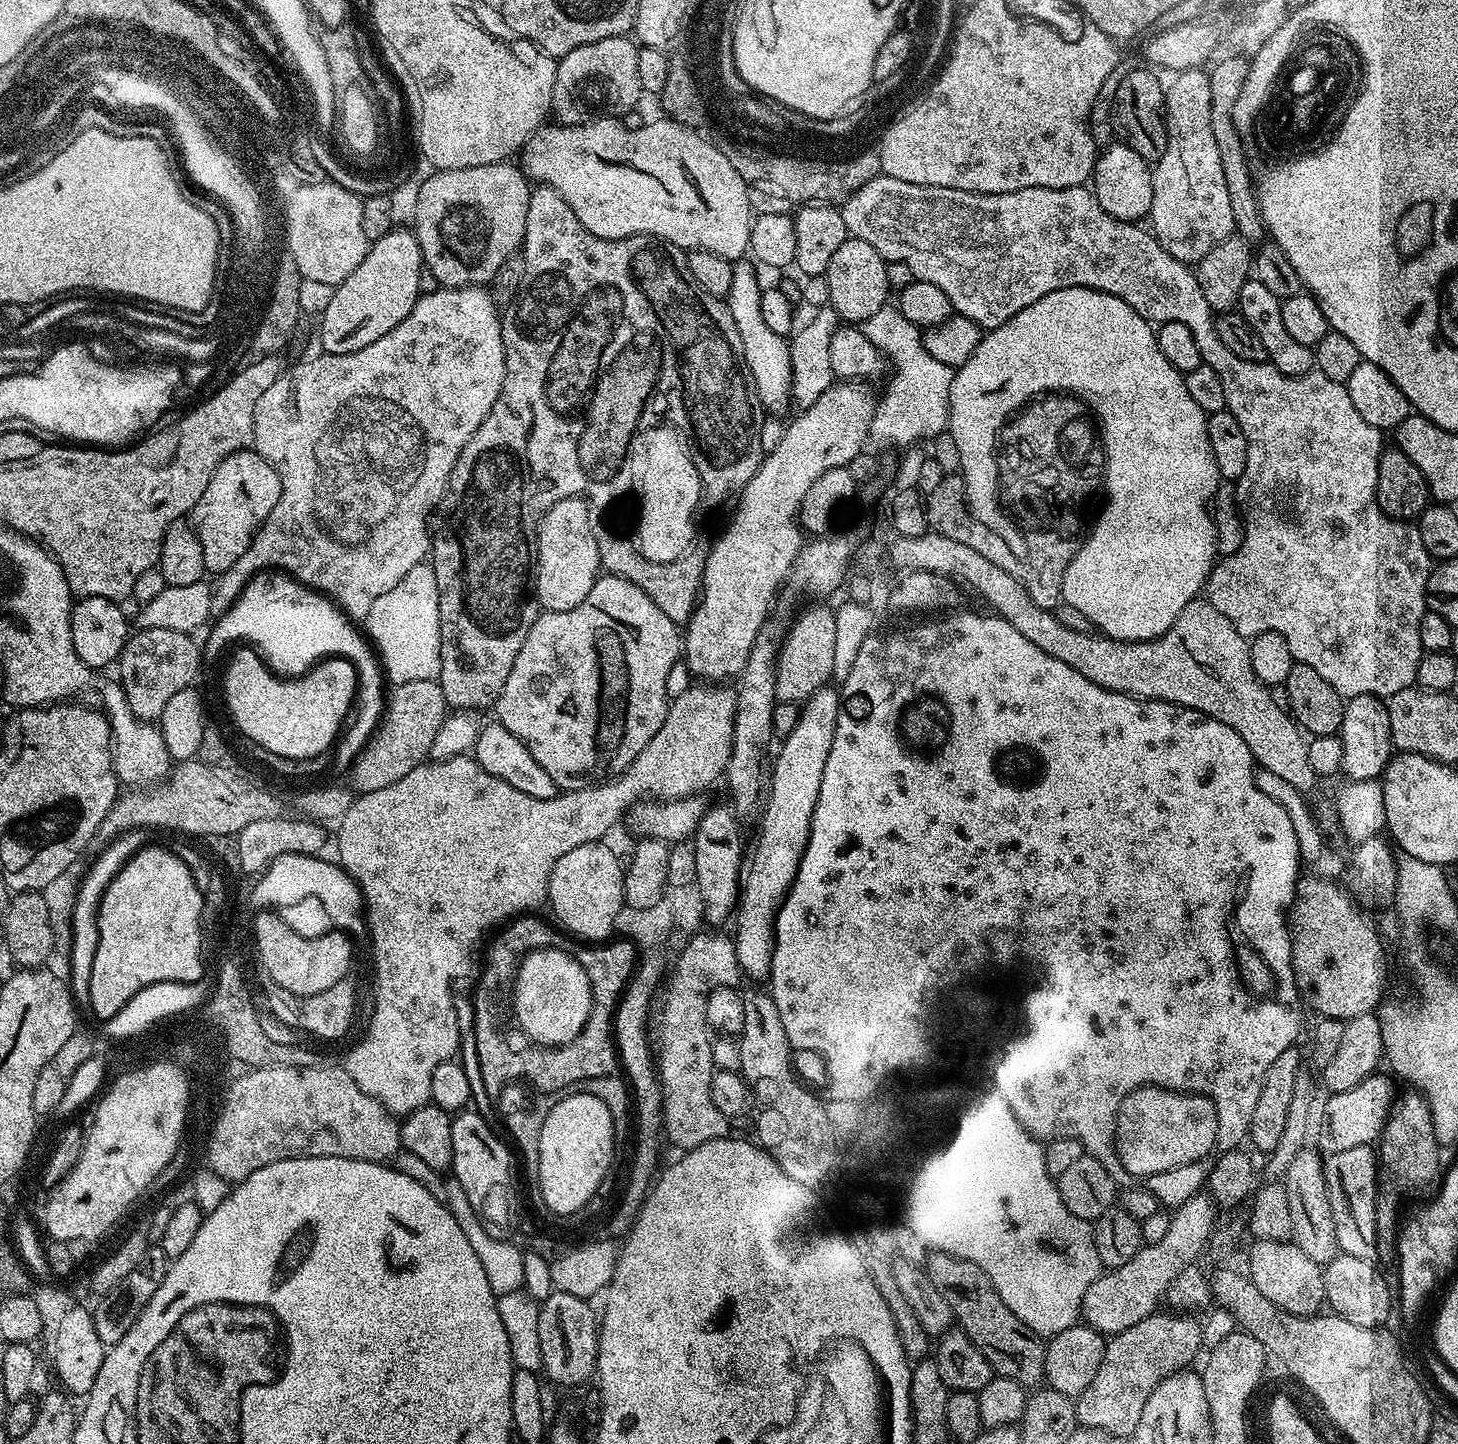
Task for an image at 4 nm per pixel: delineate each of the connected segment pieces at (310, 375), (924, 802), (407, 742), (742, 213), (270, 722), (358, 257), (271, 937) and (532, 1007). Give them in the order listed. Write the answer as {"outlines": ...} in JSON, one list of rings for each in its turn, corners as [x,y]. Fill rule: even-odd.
{"outlines":[[[[477,286],[475,288],[446,288],[439,287],[434,293],[426,293],[421,295],[417,300],[414,310],[410,310],[410,314],[406,314],[406,318],[402,318],[402,322],[398,322],[398,326],[394,326],[394,330],[390,330],[390,334],[382,334],[382,338],[378,338],[378,342],[370,342],[370,346],[362,346],[362,350],[354,350],[350,354],[342,354],[341,356],[330,356],[327,354],[319,354],[313,360],[308,360],[305,364],[296,364],[292,369],[281,371],[280,379],[270,386],[258,398],[258,406],[254,406],[254,434],[252,435],[252,444],[255,452],[262,458],[266,458],[266,462],[270,462],[270,466],[274,466],[274,470],[280,479],[280,501],[274,506],[274,510],[266,518],[264,527],[256,533],[254,542],[250,542],[250,550],[246,550],[246,554],[242,554],[242,558],[238,558],[238,562],[234,562],[234,566],[230,566],[230,570],[219,573],[214,580],[214,591],[210,600],[210,610],[212,616],[219,618],[227,614],[230,606],[240,597],[242,590],[253,576],[258,572],[265,570],[279,570],[288,573],[289,576],[300,581],[301,584],[307,584],[309,588],[325,595],[333,604],[337,605],[342,613],[356,622],[363,620],[370,614],[370,606],[374,606],[377,598],[382,598],[382,594],[387,594],[390,590],[394,590],[394,586],[398,586],[398,582],[402,582],[402,578],[406,578],[406,574],[410,574],[410,570],[414,570],[414,566],[425,563],[426,557],[429,555],[432,546],[432,537],[430,535],[430,520],[428,524],[428,515],[437,511],[440,499],[444,496],[444,492],[448,488],[450,482],[450,474],[454,470],[454,466],[458,462],[458,458],[462,454],[462,450],[466,446],[466,442],[470,442],[470,438],[474,434],[474,430],[478,430],[478,426],[482,426],[482,422],[486,418],[486,414],[490,414],[490,410],[494,406],[494,402],[498,398],[498,394],[504,385],[504,343],[502,342],[502,330],[500,329],[500,321],[502,319],[501,309],[495,300],[492,299],[492,293],[487,287]]],[[[952,610],[952,611],[949,611],[949,612],[948,612],[948,613],[947,613],[947,614],[944,614],[944,615],[941,615],[941,616],[940,616],[940,617],[939,617],[939,618],[928,618],[928,619],[925,619],[925,620],[928,620],[928,621],[926,621],[926,622],[925,622],[925,624],[916,624],[916,625],[914,625],[914,626],[913,626],[913,628],[896,628],[896,629],[894,629],[894,630],[893,630],[893,632],[880,632],[880,631],[877,631],[877,632],[876,632],[876,633],[875,633],[875,634],[873,634],[873,635],[871,635],[871,636],[868,636],[868,637],[867,637],[867,638],[866,638],[866,642],[862,642],[862,646],[861,646],[861,647],[860,647],[860,649],[858,649],[858,659],[856,659],[856,660],[855,660],[855,661],[854,661],[854,666],[850,666],[850,674],[846,674],[846,675],[845,675],[845,676],[844,676],[844,677],[842,677],[842,683],[841,683],[841,684],[844,684],[844,685],[842,685],[842,686],[841,686],[841,685],[839,685],[839,688],[838,688],[838,691],[839,691],[839,694],[840,694],[840,709],[839,709],[839,710],[838,710],[838,718],[837,718],[837,719],[836,719],[836,729],[835,729],[835,730],[834,730],[834,746],[830,746],[830,758],[826,758],[826,770],[825,770],[825,771],[824,771],[824,773],[823,773],[823,774],[822,774],[822,790],[821,790],[821,791],[820,791],[820,793],[819,793],[819,794],[818,794],[818,806],[814,806],[814,818],[813,818],[813,819],[812,819],[812,825],[811,825],[811,826],[810,826],[810,838],[809,838],[809,839],[808,839],[808,845],[807,845],[807,846],[806,846],[806,850],[805,850],[805,851],[804,851],[804,853],[803,853],[803,854],[802,854],[802,862],[801,862],[801,863],[800,863],[800,865],[799,865],[799,866],[798,866],[798,874],[797,874],[797,875],[796,875],[796,877],[795,877],[795,878],[794,878],[794,882],[793,882],[793,883],[792,883],[792,888],[791,888],[791,889],[790,889],[790,891],[788,891],[788,896],[787,896],[787,897],[786,897],[786,899],[785,899],[785,900],[784,900],[784,904],[783,904],[783,906],[781,906],[781,907],[780,907],[780,911],[779,911],[779,912],[777,912],[777,914],[776,914],[776,945],[775,945],[775,946],[774,946],[774,950],[773,950],[773,951],[772,951],[772,974],[771,974],[771,977],[770,977],[770,985],[771,985],[771,984],[772,984],[772,988],[771,988],[771,987],[770,987],[770,995],[771,995],[771,998],[772,998],[772,1001],[774,1001],[774,1002],[775,1002],[775,1003],[776,1003],[776,1005],[777,1005],[777,1006],[778,1006],[778,1014],[779,1014],[779,1015],[780,1015],[780,1017],[781,1017],[781,1018],[782,1018],[782,1026],[786,1026],[786,1038],[787,1038],[787,1039],[788,1039],[788,1042],[789,1042],[789,1044],[791,1044],[791,1045],[792,1045],[792,1047],[793,1047],[793,1049],[796,1049],[796,1050],[799,1050],[799,1051],[800,1051],[800,1048],[801,1048],[801,1050],[802,1050],[802,1051],[804,1051],[804,1052],[813,1052],[813,1054],[814,1054],[814,1055],[816,1055],[816,1056],[820,1056],[820,1060],[821,1060],[821,1062],[822,1062],[822,1063],[824,1063],[824,1072],[825,1072],[825,1074],[826,1074],[826,1075],[828,1075],[828,1096],[829,1096],[829,1097],[828,1097],[828,1096],[827,1096],[827,1099],[828,1099],[828,1100],[829,1100],[829,1101],[831,1101],[831,1100],[830,1100],[830,1099],[832,1099],[832,1100],[849,1100],[849,1102],[850,1102],[850,1103],[852,1103],[852,1104],[853,1104],[853,1106],[856,1106],[856,1105],[859,1105],[859,1104],[860,1104],[860,1103],[861,1103],[861,1102],[868,1102],[868,1101],[871,1101],[871,1100],[872,1100],[872,1099],[873,1099],[873,1097],[875,1097],[875,1096],[872,1096],[872,1095],[874,1095],[874,1094],[875,1094],[875,1092],[876,1092],[876,1091],[878,1091],[878,1090],[879,1090],[879,1088],[880,1088],[880,1087],[882,1087],[882,1086],[883,1086],[883,1084],[884,1084],[884,1083],[886,1083],[886,1082],[887,1082],[887,1080],[888,1080],[888,1079],[890,1079],[890,1078],[891,1078],[891,1076],[896,1076],[896,1075],[898,1075],[898,1074],[899,1074],[899,1072],[928,1072],[928,1071],[930,1071],[930,1070],[931,1070],[931,1068],[960,1068],[960,1067],[964,1067],[964,1068],[968,1068],[968,1067],[972,1067],[972,1068],[981,1068],[981,1070],[982,1070],[982,1071],[984,1071],[984,1072],[988,1072],[988,1076],[989,1076],[989,1078],[990,1078],[990,1079],[992,1079],[992,1084],[993,1084],[993,1085],[992,1085],[992,1084],[991,1084],[991,1087],[992,1087],[992,1088],[993,1088],[993,1089],[995,1089],[995,1091],[996,1091],[996,1092],[997,1092],[997,1093],[999,1093],[999,1095],[1001,1095],[1001,1096],[1003,1096],[1003,1098],[1004,1098],[1004,1101],[1006,1101],[1006,1102],[1007,1102],[1007,1103],[1008,1103],[1008,1105],[1009,1105],[1009,1106],[1011,1106],[1011,1107],[1012,1107],[1012,1113],[1014,1113],[1014,1114],[1015,1114],[1015,1115],[1016,1115],[1016,1117],[1017,1117],[1017,1118],[1018,1118],[1018,1122],[1019,1122],[1019,1123],[1020,1123],[1020,1124],[1021,1124],[1021,1125],[1022,1125],[1022,1126],[1023,1126],[1023,1128],[1025,1128],[1025,1129],[1026,1129],[1026,1131],[1028,1131],[1028,1132],[1029,1132],[1029,1134],[1030,1134],[1030,1135],[1032,1135],[1032,1136],[1034,1136],[1034,1137],[1036,1137],[1036,1139],[1037,1139],[1037,1140],[1039,1140],[1039,1141],[1041,1141],[1041,1142],[1051,1142],[1051,1141],[1053,1141],[1053,1140],[1061,1140],[1061,1139],[1062,1139],[1062,1138],[1070,1138],[1070,1139],[1071,1139],[1071,1140],[1076,1140],[1076,1141],[1078,1141],[1078,1143],[1080,1143],[1080,1144],[1081,1144],[1081,1145],[1082,1145],[1082,1146],[1083,1146],[1083,1148],[1084,1148],[1084,1151],[1085,1151],[1085,1153],[1087,1153],[1087,1155],[1089,1155],[1089,1156],[1093,1156],[1093,1157],[1094,1157],[1094,1158],[1098,1158],[1098,1162],[1102,1162],[1102,1166],[1106,1166],[1106,1171],[1108,1171],[1108,1172],[1109,1172],[1109,1174],[1110,1174],[1110,1178],[1114,1178],[1114,1182],[1115,1182],[1115,1183],[1116,1183],[1116,1185],[1118,1185],[1118,1186],[1124,1186],[1124,1185],[1127,1185],[1127,1184],[1128,1184],[1128,1183],[1129,1183],[1129,1180],[1130,1180],[1130,1177],[1129,1177],[1129,1175],[1128,1175],[1128,1172],[1127,1172],[1127,1171],[1126,1171],[1126,1170],[1125,1170],[1125,1169],[1124,1169],[1124,1168],[1123,1168],[1123,1166],[1121,1166],[1121,1164],[1120,1164],[1120,1162],[1119,1162],[1119,1156],[1118,1156],[1118,1154],[1117,1154],[1117,1153],[1116,1153],[1116,1115],[1117,1115],[1117,1114],[1118,1114],[1118,1110],[1119,1110],[1119,1106],[1121,1106],[1121,1105],[1122,1105],[1122,1100],[1123,1100],[1123,1099],[1124,1099],[1124,1098],[1126,1098],[1126,1096],[1127,1096],[1127,1095],[1128,1095],[1128,1094],[1130,1094],[1130,1092],[1131,1092],[1131,1091],[1134,1091],[1134,1090],[1138,1090],[1138,1089],[1139,1089],[1139,1088],[1140,1088],[1140,1087],[1150,1087],[1150,1086],[1154,1086],[1154,1087],[1162,1087],[1162,1088],[1168,1088],[1168,1089],[1169,1089],[1169,1090],[1170,1090],[1170,1091],[1176,1091],[1176,1092],[1182,1092],[1182,1093],[1196,1093],[1196,1094],[1198,1094],[1198,1095],[1200,1095],[1200,1096],[1206,1096],[1206,1097],[1208,1097],[1208,1098],[1209,1098],[1209,1099],[1211,1099],[1211,1100],[1212,1100],[1212,1102],[1213,1102],[1213,1104],[1214,1104],[1214,1106],[1215,1106],[1215,1107],[1216,1107],[1216,1108],[1217,1108],[1217,1140],[1216,1140],[1216,1145],[1215,1145],[1215,1147],[1216,1147],[1216,1148],[1217,1148],[1217,1149],[1219,1149],[1219,1151],[1220,1151],[1220,1152],[1228,1152],[1228,1151],[1229,1151],[1229,1150],[1230,1150],[1230,1149],[1231,1149],[1231,1148],[1240,1148],[1240,1147],[1241,1147],[1241,1145],[1243,1145],[1243,1143],[1245,1143],[1245,1141],[1247,1141],[1247,1140],[1248,1140],[1248,1131],[1249,1131],[1249,1130],[1250,1130],[1250,1122],[1251,1122],[1251,1121],[1252,1121],[1252,1119],[1253,1119],[1253,1118],[1254,1118],[1254,1110],[1255,1110],[1255,1108],[1257,1108],[1257,1106],[1258,1106],[1258,1098],[1259,1098],[1259,1096],[1261,1096],[1261,1094],[1262,1094],[1262,1086],[1263,1086],[1263,1085],[1264,1085],[1264,1083],[1265,1083],[1265,1082],[1266,1082],[1266,1070],[1270,1070],[1270,1066],[1274,1066],[1274,1062],[1275,1062],[1275,1060],[1277,1060],[1277,1058],[1278,1058],[1278,1054],[1282,1054],[1282,1050],[1286,1050],[1286,1049],[1287,1049],[1287,1048],[1291,1048],[1291,1047],[1293,1047],[1293,1045],[1295,1045],[1295,1044],[1296,1044],[1296,1043],[1297,1043],[1297,1041],[1296,1041],[1296,1039],[1298,1039],[1298,1038],[1299,1038],[1299,1036],[1300,1036],[1300,1008],[1301,1008],[1301,1009],[1302,1009],[1302,1001],[1301,1001],[1301,999],[1300,999],[1300,994],[1299,994],[1299,992],[1297,992],[1297,991],[1296,991],[1296,979],[1295,979],[1295,978],[1294,978],[1294,970],[1293,970],[1293,969],[1292,969],[1292,934],[1291,934],[1291,932],[1289,932],[1289,930],[1288,930],[1288,918],[1287,918],[1287,915],[1288,915],[1288,913],[1289,913],[1289,911],[1290,911],[1290,909],[1291,909],[1291,906],[1292,906],[1292,899],[1293,899],[1293,898],[1295,898],[1295,896],[1296,896],[1296,882],[1297,882],[1297,880],[1299,880],[1299,879],[1300,879],[1300,877],[1301,877],[1301,875],[1302,875],[1302,861],[1301,861],[1301,858],[1300,858],[1300,851],[1299,851],[1299,850],[1298,850],[1298,838],[1294,838],[1294,825],[1292,825],[1292,824],[1291,824],[1291,822],[1290,822],[1290,817],[1288,817],[1288,816],[1287,816],[1287,815],[1286,815],[1286,810],[1282,810],[1282,806],[1278,806],[1278,802],[1274,802],[1274,798],[1266,798],[1266,794],[1262,794],[1262,790],[1258,790],[1258,786],[1257,786],[1257,785],[1256,785],[1256,773],[1257,773],[1257,769],[1256,769],[1256,768],[1255,768],[1255,767],[1254,767],[1254,761],[1253,761],[1253,759],[1252,759],[1252,755],[1251,755],[1251,754],[1250,754],[1250,746],[1246,746],[1246,742],[1242,742],[1242,738],[1241,738],[1241,737],[1240,737],[1240,736],[1239,736],[1239,735],[1238,735],[1238,730],[1234,730],[1234,729],[1233,729],[1233,728],[1232,728],[1232,727],[1230,727],[1230,726],[1229,726],[1229,725],[1228,725],[1228,724],[1227,724],[1227,723],[1226,723],[1226,722],[1218,722],[1218,721],[1217,721],[1217,720],[1215,720],[1215,719],[1214,719],[1214,718],[1210,718],[1210,717],[1209,717],[1209,716],[1207,716],[1207,715],[1206,715],[1206,714],[1202,714],[1202,713],[1201,713],[1201,712],[1199,712],[1199,711],[1198,711],[1198,710],[1194,710],[1194,709],[1193,709],[1193,708],[1183,708],[1183,707],[1182,707],[1182,706],[1178,706],[1178,705],[1177,705],[1177,704],[1167,704],[1167,702],[1165,702],[1165,700],[1142,700],[1142,699],[1140,699],[1140,697],[1138,697],[1138,696],[1127,696],[1127,695],[1126,695],[1126,693],[1125,693],[1125,692],[1111,692],[1111,691],[1110,691],[1110,690],[1106,690],[1106,689],[1105,689],[1105,688],[1103,688],[1103,687],[1102,687],[1102,686],[1098,686],[1098,685],[1097,685],[1097,684],[1095,684],[1095,683],[1094,683],[1094,682],[1090,682],[1090,678],[1082,678],[1082,674],[1078,674],[1078,670],[1073,670],[1073,669],[1072,669],[1072,668],[1071,668],[1071,666],[1066,666],[1066,662],[1058,662],[1058,658],[1050,658],[1050,654],[1046,654],[1046,650],[1038,650],[1038,646],[1034,646],[1034,642],[1030,642],[1030,638],[1022,638],[1022,634],[1018,634],[1018,630],[1014,630],[1014,626],[1010,626],[1010,622],[1006,622],[1006,621],[1005,621],[1005,620],[1004,620],[1004,619],[1003,619],[1003,618],[1001,618],[1001,616],[1000,616],[1000,615],[997,615],[997,614],[989,614],[989,615],[990,615],[990,616],[983,616],[983,614],[982,614],[982,613],[980,613],[980,612],[960,612],[960,611],[961,611],[961,610]],[[1239,936],[1241,936],[1241,938],[1242,938],[1242,939],[1244,939],[1244,940],[1245,940],[1245,942],[1246,942],[1246,943],[1248,943],[1248,944],[1249,944],[1249,946],[1250,946],[1250,947],[1252,947],[1252,948],[1253,948],[1253,950],[1254,950],[1254,951],[1256,951],[1256,952],[1257,952],[1257,954],[1258,954],[1258,955],[1260,955],[1260,960],[1261,960],[1261,962],[1262,962],[1262,963],[1264,963],[1264,964],[1265,964],[1265,966],[1266,966],[1266,967],[1268,967],[1268,972],[1269,972],[1269,974],[1270,974],[1270,975],[1272,975],[1272,980],[1273,980],[1273,982],[1274,982],[1274,983],[1276,983],[1276,997],[1274,997],[1274,998],[1273,998],[1273,1000],[1259,1000],[1259,998],[1258,998],[1258,997],[1256,997],[1256,996],[1251,996],[1251,994],[1250,994],[1250,993],[1248,993],[1248,992],[1247,992],[1247,990],[1246,990],[1246,989],[1244,989],[1244,984],[1243,984],[1243,982],[1242,982],[1242,981],[1240,981],[1240,972],[1239,972],[1239,970],[1238,970],[1238,969],[1236,969],[1236,952],[1235,952],[1235,950],[1234,950],[1234,949],[1232,949],[1232,940],[1236,940],[1236,939],[1238,939],[1238,938],[1239,938]]],[[[439,679],[415,680],[395,685],[387,693],[384,711],[380,713],[380,723],[350,767],[351,787],[363,794],[386,790],[386,786],[394,786],[398,778],[406,778],[410,770],[429,759],[428,751],[430,746],[434,746],[434,734],[438,734],[449,712],[446,694],[442,694]]],[[[550,124],[541,126],[524,145],[522,171],[529,181],[558,190],[590,234],[607,240],[654,236],[685,250],[706,250],[733,262],[749,251],[754,213],[748,196],[742,196],[742,188],[712,184],[708,206],[704,200],[642,200],[636,166],[628,162],[618,162],[618,168],[604,166],[604,162],[586,152],[584,124]]],[[[240,646],[236,650],[229,658],[228,669],[224,672],[224,700],[228,703],[229,714],[232,715],[231,723],[238,731],[269,752],[290,759],[310,760],[320,753],[327,753],[345,727],[348,696],[352,696],[352,668],[348,668],[348,662],[325,658],[322,660],[322,666],[314,670],[314,674],[281,678],[264,664],[257,649]]],[[[325,178],[320,184],[300,184],[300,192],[288,204],[288,232],[292,232],[292,252],[303,279],[341,284],[366,258],[370,241],[362,230],[363,199],[341,184]]],[[[271,910],[257,911],[252,928],[256,959],[263,975],[294,994],[322,994],[322,990],[349,975],[353,941],[343,932],[324,930],[321,936],[303,936],[303,931],[282,922],[280,915]]],[[[533,948],[519,961],[512,1002],[515,1019],[517,1016],[521,1030],[533,1039],[533,1043],[540,1046],[568,1044],[579,1034],[588,1020],[592,1005],[590,978],[586,978],[586,970],[582,970],[571,951],[562,948]]]]}

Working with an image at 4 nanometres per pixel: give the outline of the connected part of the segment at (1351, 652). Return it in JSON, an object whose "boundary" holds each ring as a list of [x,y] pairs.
{"boundary":[[[881,174],[866,182],[866,186],[862,186],[843,201],[840,213],[848,227],[849,237],[870,242],[870,246],[874,246],[874,250],[878,250],[878,254],[886,262],[896,266],[901,264],[910,266],[915,279],[934,282],[934,286],[938,286],[938,290],[943,290],[946,298],[950,298],[953,313],[970,318],[980,330],[991,330],[1002,326],[1002,322],[1014,318],[1018,310],[1026,310],[1030,302],[1038,302],[1038,298],[1046,298],[1046,294],[1054,294],[1054,290],[1067,288],[1093,288],[1099,292],[1114,294],[1122,298],[1126,306],[1142,314],[1144,320],[1155,322],[1157,325],[1166,322],[1184,323],[1193,332],[1194,342],[1198,342],[1198,354],[1202,363],[1218,373],[1226,393],[1226,410],[1234,414],[1234,418],[1238,418],[1238,423],[1246,434],[1246,470],[1242,470],[1239,480],[1235,481],[1236,503],[1240,506],[1240,513],[1244,515],[1242,546],[1238,546],[1234,554],[1217,559],[1212,565],[1212,572],[1208,576],[1206,585],[1208,603],[1214,606],[1214,610],[1218,610],[1218,614],[1226,614],[1226,618],[1230,618],[1238,634],[1249,638],[1267,632],[1282,634],[1282,638],[1286,638],[1286,646],[1290,646],[1293,661],[1318,670],[1318,674],[1322,674],[1322,678],[1326,678],[1326,682],[1330,682],[1330,686],[1334,686],[1334,690],[1338,690],[1338,694],[1342,697],[1351,698],[1370,694],[1387,698],[1398,694],[1398,690],[1406,690],[1416,684],[1418,662],[1424,652],[1422,642],[1418,638],[1418,626],[1426,611],[1424,595],[1428,585],[1428,574],[1434,567],[1434,561],[1429,556],[1426,546],[1422,546],[1422,534],[1415,523],[1395,520],[1394,517],[1387,516],[1378,506],[1376,501],[1378,462],[1381,452],[1386,447],[1386,441],[1380,437],[1383,436],[1381,429],[1370,426],[1370,422],[1365,422],[1358,415],[1358,409],[1354,407],[1354,402],[1350,402],[1350,394],[1345,385],[1330,381],[1326,375],[1317,370],[1301,376],[1287,376],[1267,362],[1262,364],[1246,362],[1230,354],[1230,350],[1226,350],[1225,344],[1222,343],[1222,338],[1218,338],[1216,316],[1207,304],[1205,295],[1202,294],[1202,287],[1199,285],[1195,271],[1178,258],[1171,256],[1147,227],[1131,220],[1110,218],[1110,214],[1106,214],[1106,210],[1098,206],[1098,198],[1093,194],[1091,187],[1027,188],[1006,194],[978,194],[966,190],[954,190],[946,186],[918,186],[914,182],[902,182],[902,178],[890,178]]]}

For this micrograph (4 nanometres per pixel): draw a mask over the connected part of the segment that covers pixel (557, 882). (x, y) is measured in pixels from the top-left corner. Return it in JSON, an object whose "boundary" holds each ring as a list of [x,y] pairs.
{"boundary":[[[604,842],[583,844],[578,850],[570,850],[570,854],[562,854],[548,879],[547,903],[552,904],[553,914],[560,919],[559,927],[584,942],[607,941],[616,928],[620,908],[625,907],[626,868],[615,850],[606,845]]]}

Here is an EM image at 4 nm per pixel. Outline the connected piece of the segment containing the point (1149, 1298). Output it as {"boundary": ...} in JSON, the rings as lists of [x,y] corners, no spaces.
{"boundary":[[[1197,1194],[1184,1201],[1171,1213],[1169,1232],[1162,1242],[1145,1244],[1138,1254],[1134,1254],[1134,1258],[1130,1258],[1130,1262],[1126,1262],[1126,1266],[1105,1271],[1093,1282],[1080,1304],[1083,1323],[1111,1338],[1122,1330],[1130,1330],[1134,1322],[1142,1322],[1142,1318],[1153,1315],[1167,1297],[1168,1288],[1176,1281],[1178,1274],[1193,1267],[1199,1261],[1196,1259],[1203,1254],[1208,1239],[1211,1236],[1213,1239],[1217,1227],[1216,1212],[1218,1205],[1211,1195]]]}

